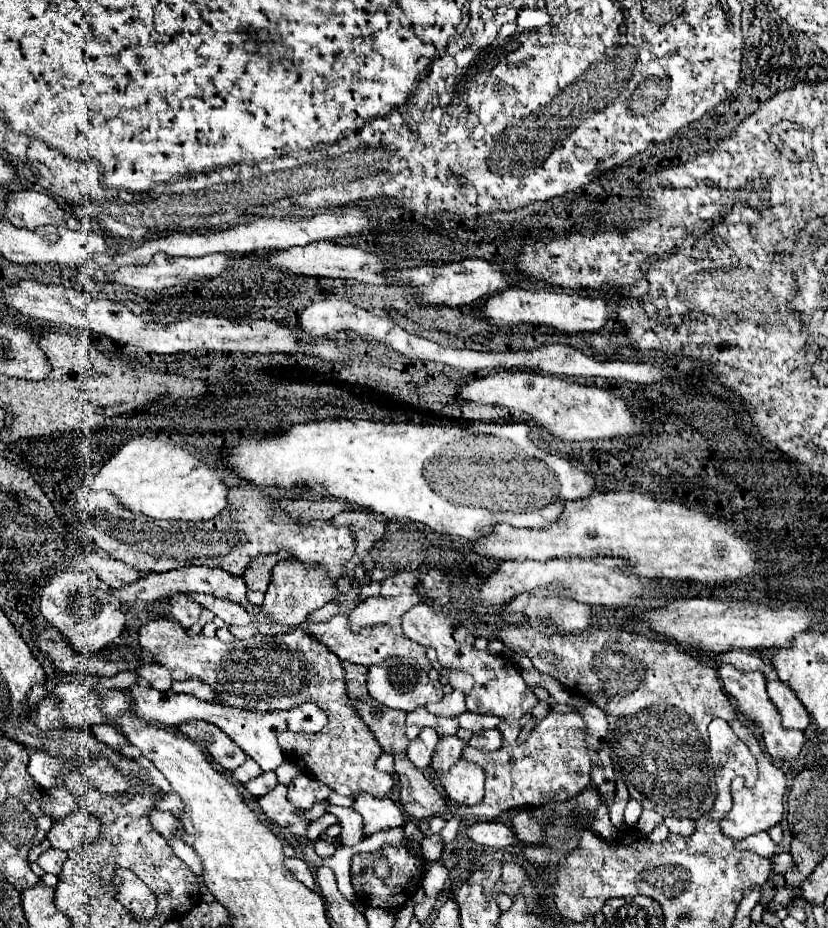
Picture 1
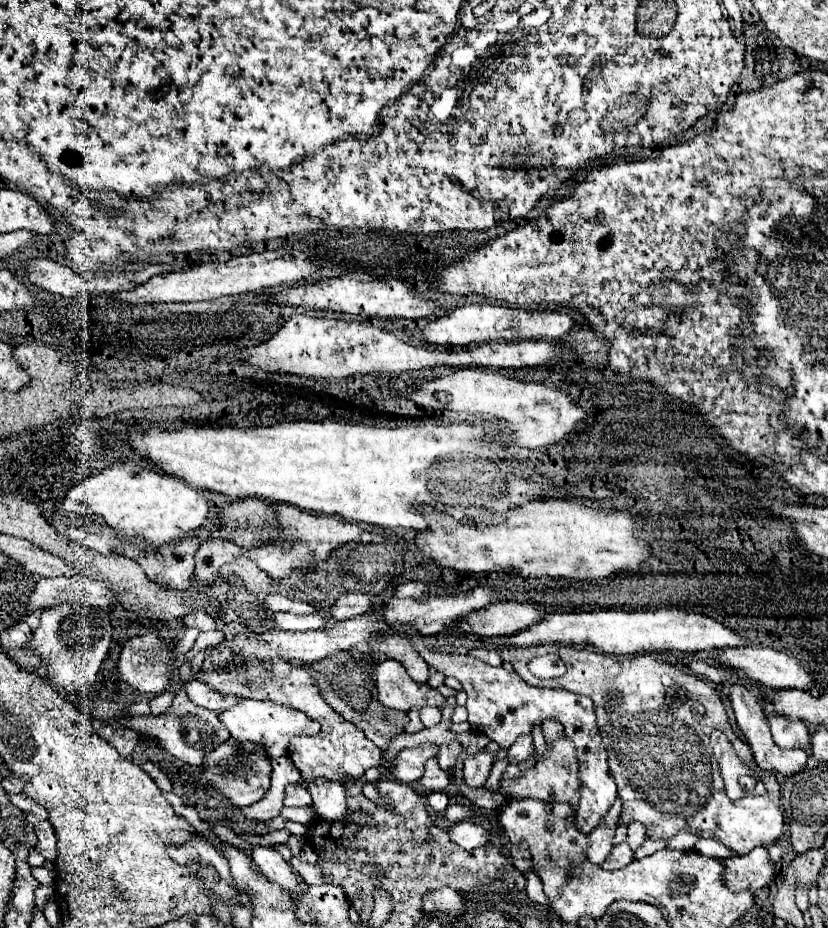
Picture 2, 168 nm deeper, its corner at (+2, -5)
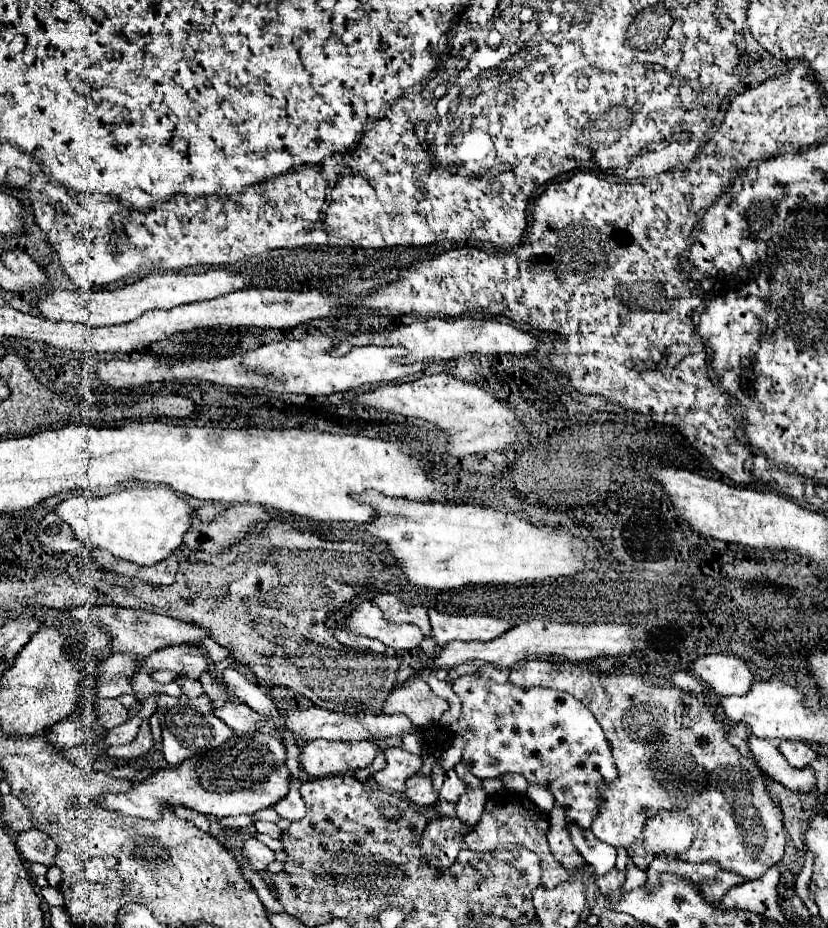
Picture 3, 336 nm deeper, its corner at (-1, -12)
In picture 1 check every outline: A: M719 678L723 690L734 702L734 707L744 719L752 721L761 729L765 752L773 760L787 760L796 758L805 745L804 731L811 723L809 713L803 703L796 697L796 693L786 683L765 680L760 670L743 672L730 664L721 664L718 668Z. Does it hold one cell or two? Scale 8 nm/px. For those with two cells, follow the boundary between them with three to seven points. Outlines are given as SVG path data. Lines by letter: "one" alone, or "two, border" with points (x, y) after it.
A: two, border (767, 684), (766, 693), (777, 710), (781, 724), (787, 729), (801, 730), (803, 732)

